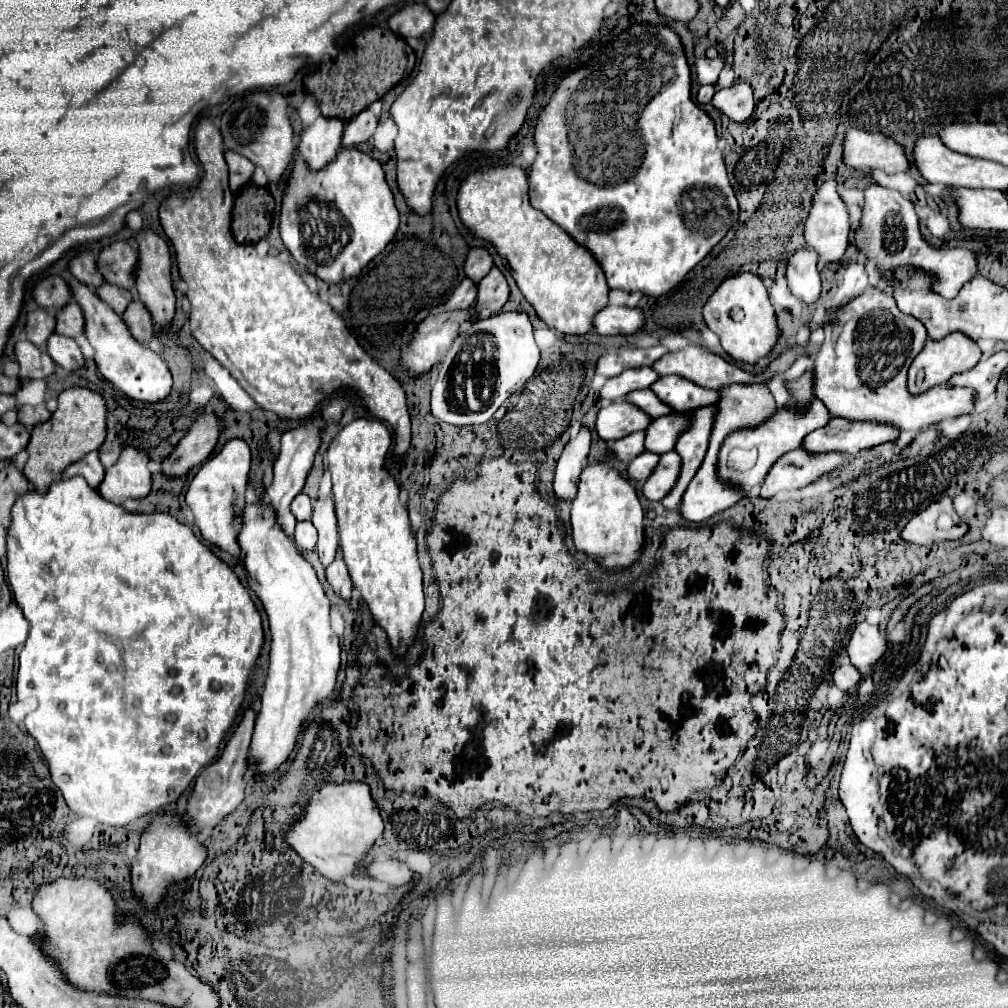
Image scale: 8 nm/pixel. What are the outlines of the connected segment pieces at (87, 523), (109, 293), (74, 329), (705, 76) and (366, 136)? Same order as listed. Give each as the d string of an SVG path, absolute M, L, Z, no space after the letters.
M82 476L54 482L44 496L28 492L16 500L12 506L12 526L8 528L8 570L12 592L16 590L16 602L30 622L30 634L20 652L16 682L18 700L28 706L24 726L38 742L50 768L52 782L60 788L68 808L106 826L126 826L140 816L158 812L162 806L176 802L200 768L216 758L220 742L236 724L250 688L250 678L262 654L262 618L238 576L202 544L188 526L180 524L170 514L132 514L122 506L106 502L98 490L88 488Z
M102 284L98 290L96 290L96 294L118 314L118 316L122 316L124 314L124 310L128 308L128 304L132 302L132 294L128 292L128 290L124 290L124 288L118 288L118 286L112 286L112 284Z
M74 300L56 314L56 334L60 334L60 336L76 338L76 336L84 334L84 324L86 322L84 322L82 308Z
M700 58L700 60L696 60L696 78L698 78L698 84L700 86L704 86L704 84L716 84L718 72L722 68L724 68L722 58L716 58L716 60Z
M368 110L360 112L360 116L354 116L352 122L346 122L344 136L342 136L342 148L356 148L362 142L368 142L378 126L378 118Z

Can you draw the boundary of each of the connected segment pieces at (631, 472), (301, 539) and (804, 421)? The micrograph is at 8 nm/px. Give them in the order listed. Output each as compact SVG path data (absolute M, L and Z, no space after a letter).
M642 452L640 456L636 456L636 460L628 462L628 478L636 480L636 482L644 482L656 468L658 458L660 456L652 454L652 452Z
M310 520L298 522L296 530L294 530L294 540L296 540L296 546L300 550L314 550L316 548L316 528L314 528L314 524Z
M812 398L812 404L808 404L808 412L804 412L804 416L796 416L796 412L784 412L784 406L778 406L766 424L758 424L756 428L740 428L728 434L718 452L718 476L724 480L724 484L732 484L732 488L738 492L748 494L762 484L764 476L782 454L800 448L804 436L826 426L828 420L830 412L818 398Z

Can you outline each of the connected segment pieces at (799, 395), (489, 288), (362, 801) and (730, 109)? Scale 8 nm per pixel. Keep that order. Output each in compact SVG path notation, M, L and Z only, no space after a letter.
M804 372L798 380L794 382L786 382L786 388L792 392L792 402L796 402L798 406L804 406L810 398L812 398L812 372Z
M494 266L480 282L478 282L478 298L474 310L490 308L492 312L500 312L502 306L508 302L510 286L504 278L504 274Z
M346 782L346 784L326 784L320 792L308 796L308 806L304 818L292 826L288 832L288 844L314 868L320 870L332 882L344 882L344 878L354 876L362 858L372 850L372 846L384 836L384 822L378 814L378 808L370 796L370 788L362 782Z
M740 82L730 88L718 90L712 104L720 108L730 120L746 122L754 112L754 90L750 84Z

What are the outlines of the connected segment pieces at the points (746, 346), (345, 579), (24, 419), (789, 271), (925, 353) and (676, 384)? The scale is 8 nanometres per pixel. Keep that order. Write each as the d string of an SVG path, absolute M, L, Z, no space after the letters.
M744 272L734 278L726 278L718 290L708 298L704 306L704 320L708 328L720 338L722 348L738 362L756 364L760 358L766 358L780 338L780 328L776 320L774 306L762 280L750 272Z
M340 552L336 554L336 560L326 568L326 580L340 598L350 600L352 582L350 582L350 576L348 576L348 570L346 570L346 564L344 564Z
M20 406L18 408L18 420L28 430L32 430L36 424L44 424L50 418L50 412L46 406Z
M796 250L786 266L786 278L796 298L814 304L822 294L822 282L816 268L816 254L812 250Z
M954 332L952 336L946 336L944 340L938 340L938 342L928 338L924 350L914 358L914 362L908 370L908 392L920 394L920 392L926 392L928 388L934 388L936 384L946 384L946 380L950 376L966 372L968 368L974 368L978 364L980 356L982 356L980 348L960 332Z
M674 374L660 376L660 380L656 380L656 384L652 384L650 390L656 392L656 396L660 396L660 400L664 400L664 404L674 408L676 412L716 404L720 396L716 390L700 388L688 382L686 378L674 376Z

